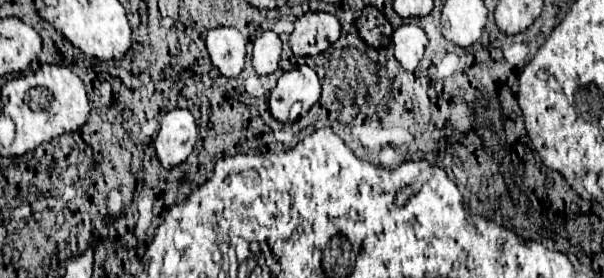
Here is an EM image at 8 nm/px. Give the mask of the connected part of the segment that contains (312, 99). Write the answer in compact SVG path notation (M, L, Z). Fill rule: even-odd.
M299 66L291 72L285 72L279 80L275 90L271 92L269 98L269 108L275 120L287 122L289 118L289 108L295 102L303 104L303 112L307 112L321 96L321 84L309 66Z

